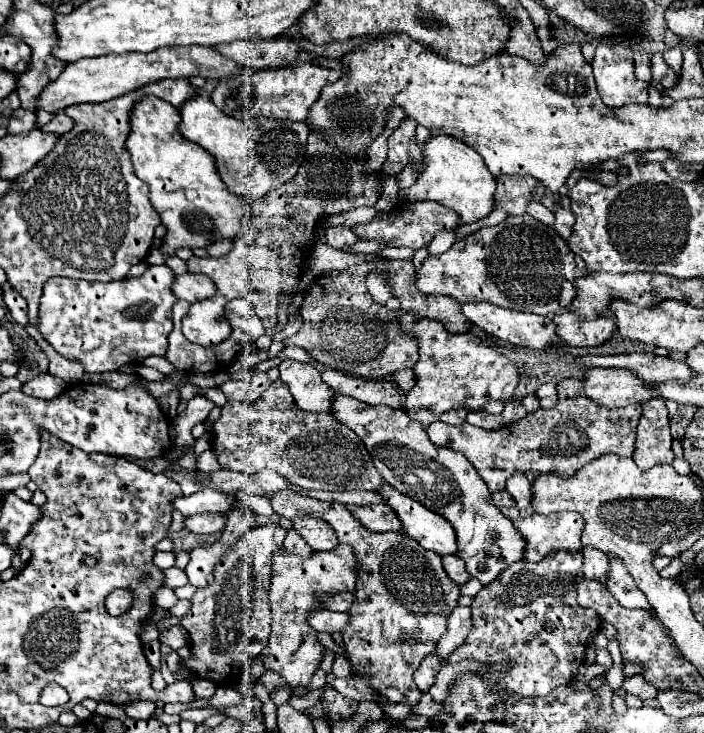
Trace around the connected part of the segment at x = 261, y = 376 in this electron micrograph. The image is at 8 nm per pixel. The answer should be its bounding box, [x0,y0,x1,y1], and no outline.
[219,373,271,401]

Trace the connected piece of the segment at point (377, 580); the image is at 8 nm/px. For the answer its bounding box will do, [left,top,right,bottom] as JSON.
[269,491,459,703]

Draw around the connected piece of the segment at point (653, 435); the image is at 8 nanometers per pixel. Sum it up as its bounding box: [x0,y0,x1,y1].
[633,397,673,469]

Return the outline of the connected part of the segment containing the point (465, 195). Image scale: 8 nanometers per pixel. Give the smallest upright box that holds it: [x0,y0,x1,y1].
[399,135,497,225]

